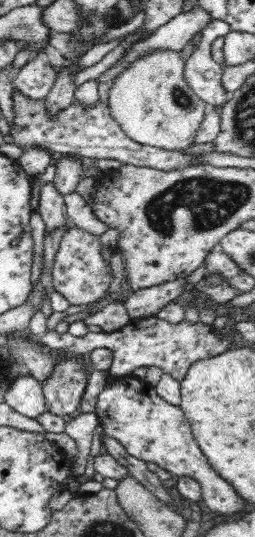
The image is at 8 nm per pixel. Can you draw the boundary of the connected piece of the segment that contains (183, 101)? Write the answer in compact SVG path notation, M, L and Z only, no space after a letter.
M154 49L138 55L111 80L109 105L112 117L132 140L164 150L180 151L191 146L191 140L204 120L206 103L188 85L185 68L184 53Z

